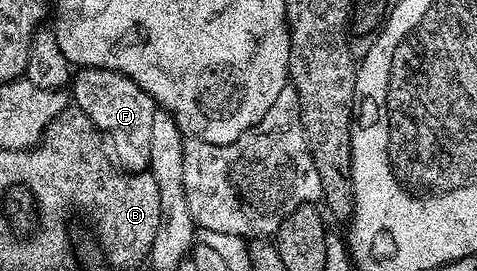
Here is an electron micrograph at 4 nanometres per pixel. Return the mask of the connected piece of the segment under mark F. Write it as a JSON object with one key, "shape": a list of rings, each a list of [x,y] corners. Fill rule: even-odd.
{"shape":[[[106,68],[77,69],[70,83],[70,98],[78,109],[82,112],[86,112],[86,116],[90,116],[92,123],[94,123],[100,130],[100,133],[104,135],[107,145],[114,155],[115,161],[119,163],[125,171],[144,172],[149,169],[150,139],[152,126],[154,125],[154,112],[158,107],[154,99],[152,99],[145,90],[140,88],[138,84],[134,84],[134,80],[130,80],[130,76],[126,76],[122,72],[107,70]]]}

